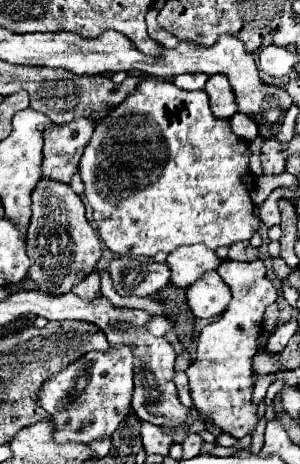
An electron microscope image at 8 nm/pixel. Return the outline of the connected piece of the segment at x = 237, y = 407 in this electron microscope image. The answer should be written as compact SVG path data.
M256 259L256 261L222 261L218 267L218 275L222 281L230 287L232 291L232 303L226 307L226 311L212 323L208 323L200 335L198 335L198 349L196 349L196 361L186 369L186 375L190 379L190 391L192 391L192 401L194 407L202 411L202 419L218 425L224 433L230 433L232 437L240 439L246 433L254 433L254 427L258 423L256 419L256 409L252 407L252 357L258 351L258 335L260 335L260 325L262 325L262 315L264 309L276 301L278 293L276 287L270 283L266 277L266 263Z

